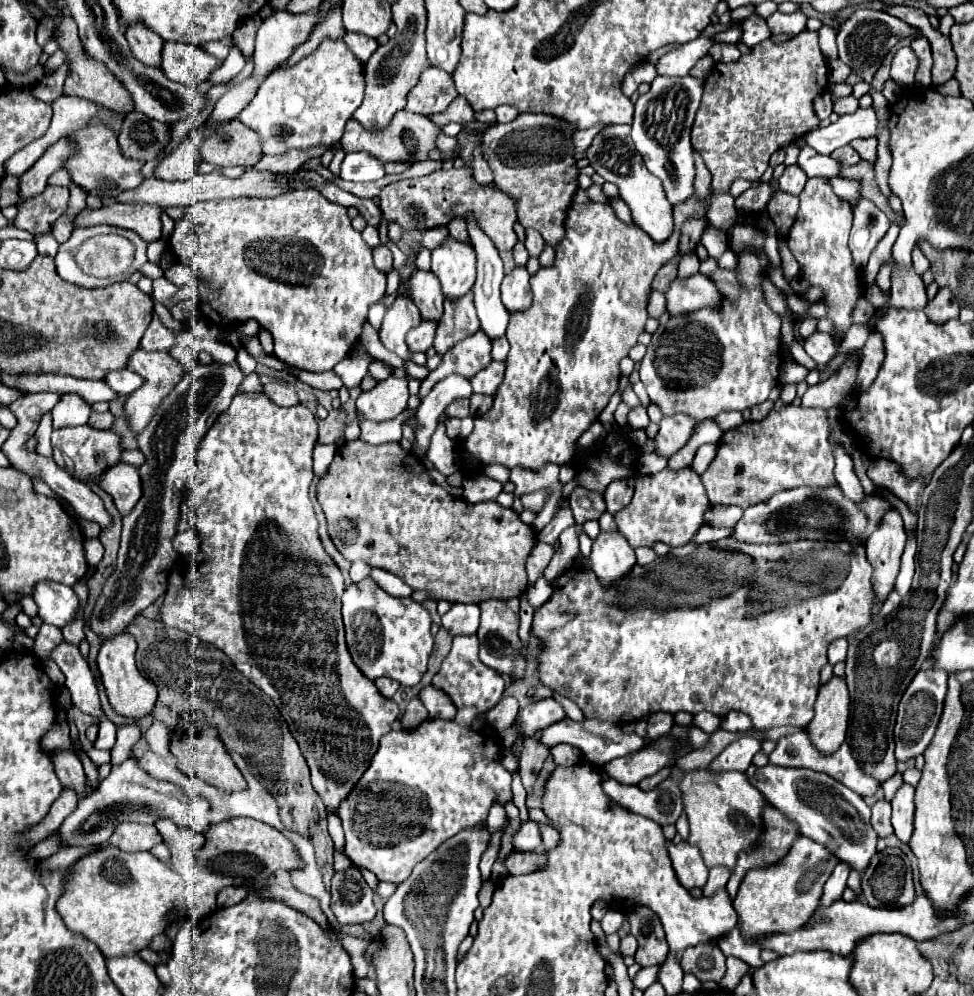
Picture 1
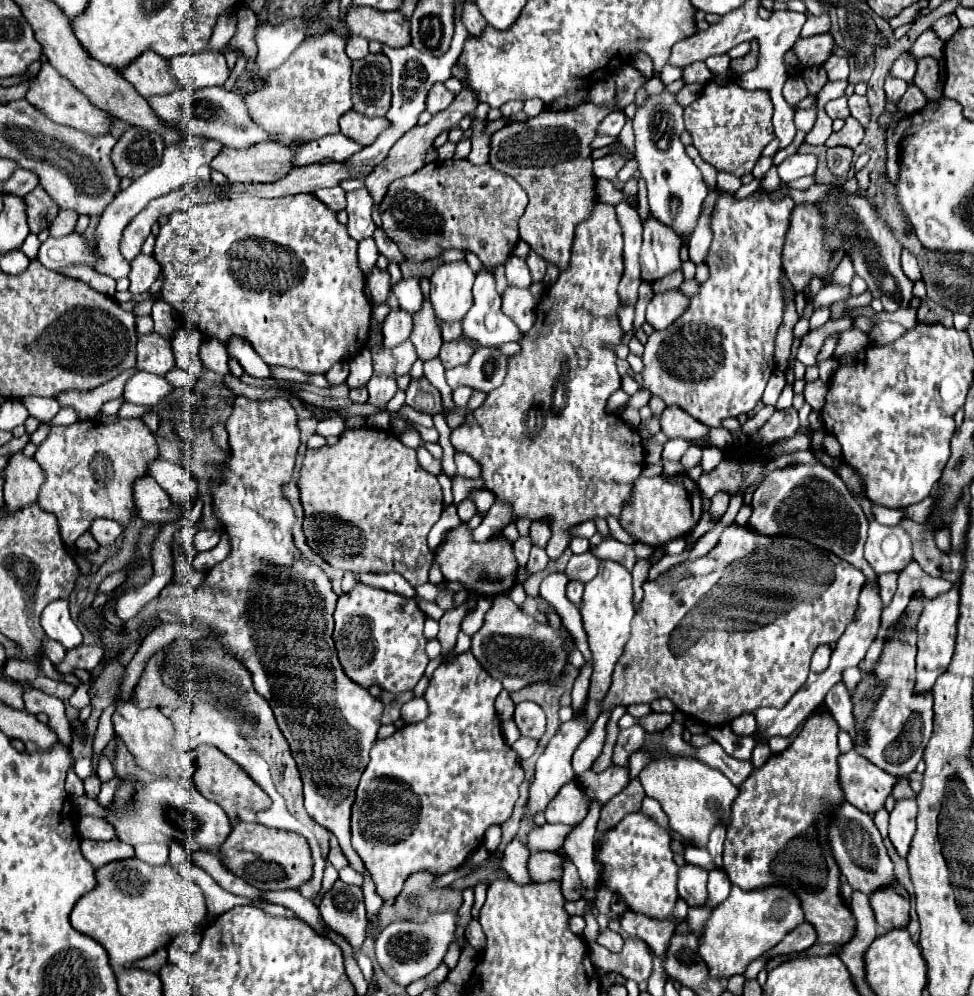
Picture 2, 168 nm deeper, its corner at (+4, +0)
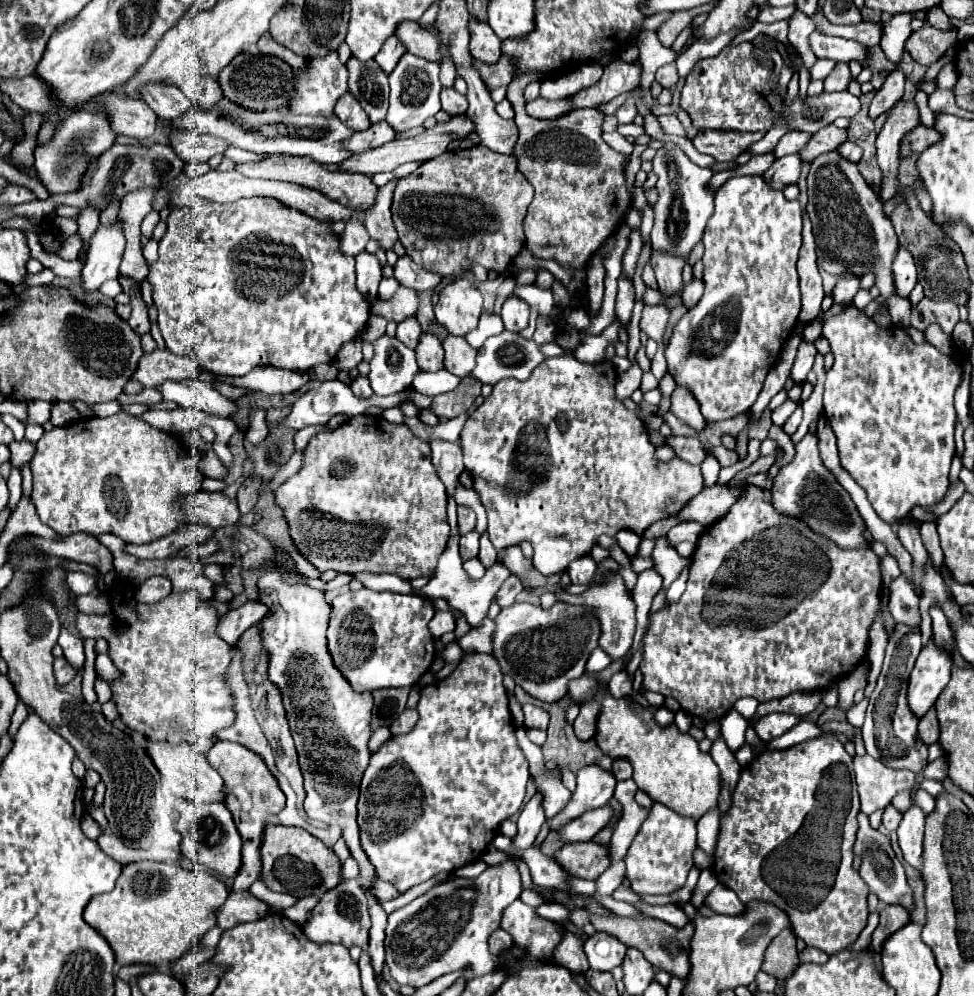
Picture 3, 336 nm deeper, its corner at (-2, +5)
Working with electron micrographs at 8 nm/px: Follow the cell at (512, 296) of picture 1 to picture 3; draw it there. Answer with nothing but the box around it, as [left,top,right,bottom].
[502,296,530,332]

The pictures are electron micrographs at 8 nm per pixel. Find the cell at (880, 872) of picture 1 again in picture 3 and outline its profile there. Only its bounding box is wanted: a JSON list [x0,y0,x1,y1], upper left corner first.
[872,906,910,954]

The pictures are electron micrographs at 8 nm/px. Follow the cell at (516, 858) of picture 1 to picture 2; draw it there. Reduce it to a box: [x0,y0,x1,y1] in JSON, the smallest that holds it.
[528,851,562,883]

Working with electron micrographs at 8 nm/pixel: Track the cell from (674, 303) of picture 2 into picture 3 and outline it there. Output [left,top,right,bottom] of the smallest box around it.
[640,306,670,350]

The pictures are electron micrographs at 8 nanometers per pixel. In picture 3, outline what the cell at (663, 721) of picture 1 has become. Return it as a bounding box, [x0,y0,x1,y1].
[612,760,632,780]

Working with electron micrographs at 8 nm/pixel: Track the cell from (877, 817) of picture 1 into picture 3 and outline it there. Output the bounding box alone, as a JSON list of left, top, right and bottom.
[882,806,902,832]

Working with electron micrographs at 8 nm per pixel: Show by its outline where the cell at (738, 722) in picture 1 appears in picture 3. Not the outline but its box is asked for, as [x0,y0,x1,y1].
[754,714,800,742]

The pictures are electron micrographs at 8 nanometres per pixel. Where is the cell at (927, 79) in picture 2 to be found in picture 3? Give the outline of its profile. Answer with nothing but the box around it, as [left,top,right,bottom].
[906,24,956,66]

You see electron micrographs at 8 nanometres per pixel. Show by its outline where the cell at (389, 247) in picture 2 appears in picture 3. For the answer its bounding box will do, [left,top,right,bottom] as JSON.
[394,256,442,292]

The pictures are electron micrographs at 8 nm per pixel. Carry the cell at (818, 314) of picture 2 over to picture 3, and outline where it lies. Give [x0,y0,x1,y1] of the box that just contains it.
[832,276,860,304]

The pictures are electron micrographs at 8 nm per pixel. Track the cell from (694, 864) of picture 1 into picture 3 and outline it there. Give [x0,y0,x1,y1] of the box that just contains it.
[704,886,746,916]

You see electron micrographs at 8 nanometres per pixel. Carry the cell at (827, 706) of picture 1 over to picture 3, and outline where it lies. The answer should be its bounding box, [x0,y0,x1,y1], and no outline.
[712,736,870,956]

